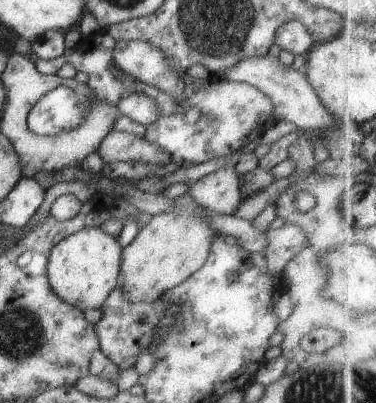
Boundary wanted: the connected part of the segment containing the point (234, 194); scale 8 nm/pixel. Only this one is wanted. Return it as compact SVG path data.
M234 167L220 168L192 182L188 193L198 206L223 215L235 215L243 201L240 196L240 175L236 174Z

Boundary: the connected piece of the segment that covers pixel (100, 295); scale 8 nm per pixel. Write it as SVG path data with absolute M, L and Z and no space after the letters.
M84 228L64 237L49 252L47 275L58 298L80 310L101 309L106 298L120 286L123 246L98 228Z

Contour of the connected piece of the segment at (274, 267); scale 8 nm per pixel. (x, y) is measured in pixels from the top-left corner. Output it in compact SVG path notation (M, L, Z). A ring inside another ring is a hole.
M287 224L277 229L269 228L265 233L268 246L264 255L270 264L268 270L273 275L282 271L302 248L308 246L308 236L304 234L301 226Z

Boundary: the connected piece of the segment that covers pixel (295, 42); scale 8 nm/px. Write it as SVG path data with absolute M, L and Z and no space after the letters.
M292 20L284 22L282 26L276 28L276 46L282 50L292 52L297 57L298 55L307 55L310 49L314 46L312 36L308 34L308 30L300 20Z

